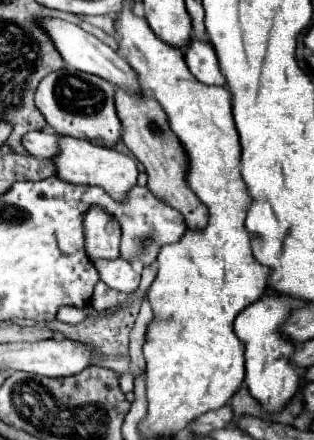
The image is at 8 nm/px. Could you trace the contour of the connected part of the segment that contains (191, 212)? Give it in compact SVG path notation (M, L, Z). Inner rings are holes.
M116 88L116 110L124 126L122 140L128 146L128 150L144 164L148 174L148 188L152 190L152 194L156 194L160 202L178 210L186 220L186 228L204 228L208 216L206 206L196 198L196 194L186 182L188 154L184 146L180 146L180 140L172 134L162 106L152 96L130 96L124 90Z

